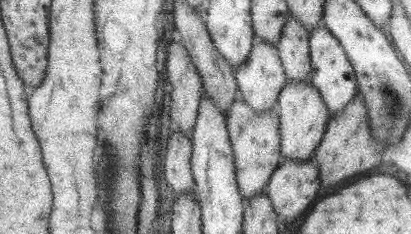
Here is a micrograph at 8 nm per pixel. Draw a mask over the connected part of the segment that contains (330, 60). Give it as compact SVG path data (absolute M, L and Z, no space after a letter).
M322 23L310 31L309 49L312 70L307 79L312 82L312 86L318 88L326 108L330 110L330 117L332 117L338 114L338 110L344 110L352 102L356 92L359 92L356 74L342 44Z

